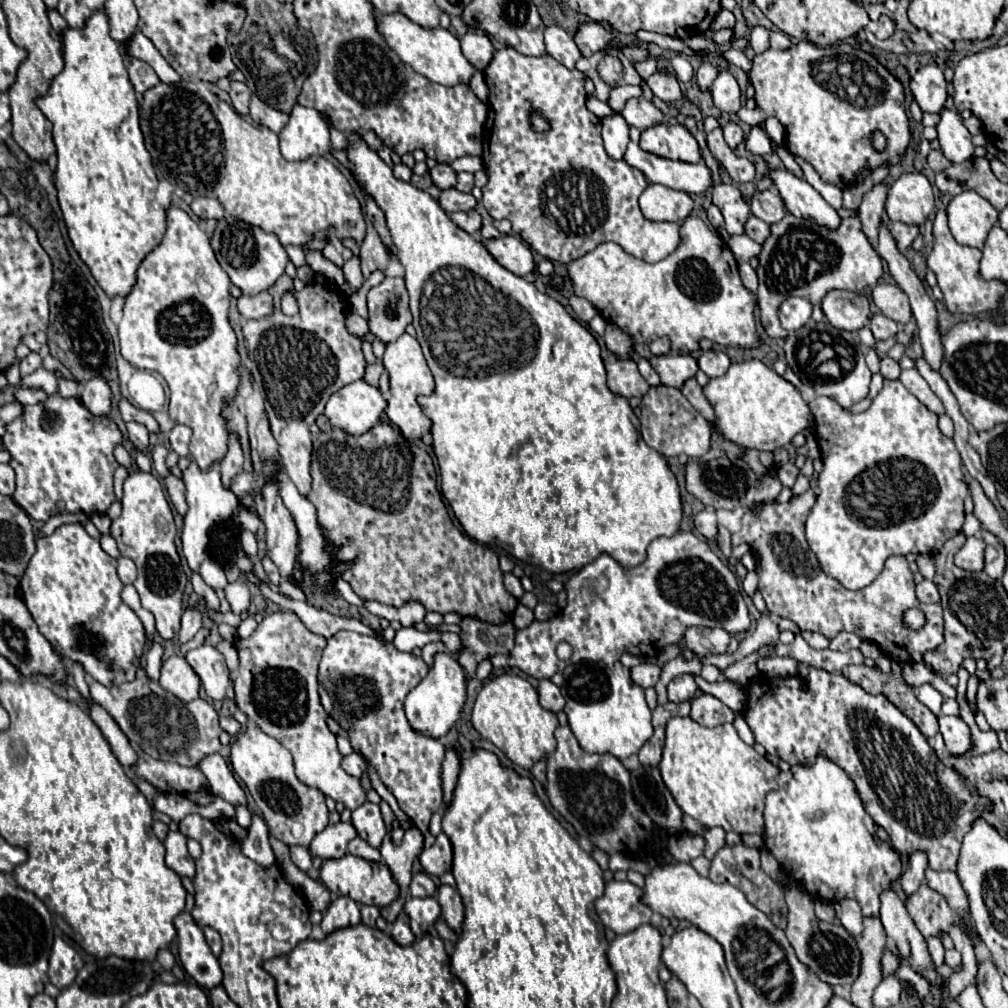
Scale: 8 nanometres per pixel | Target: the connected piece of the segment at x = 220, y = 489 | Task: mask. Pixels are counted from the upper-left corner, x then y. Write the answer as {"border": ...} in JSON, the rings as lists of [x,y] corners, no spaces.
{"border":[[[190,460],[190,466],[182,470],[182,480],[186,484],[186,502],[188,502],[188,512],[184,516],[184,528],[182,528],[182,546],[184,546],[184,556],[188,560],[188,566],[198,572],[200,562],[208,556],[208,532],[212,524],[224,522],[232,516],[232,512],[238,506],[238,498],[232,494],[232,490],[224,488],[222,476],[220,476],[220,464],[212,464],[208,470],[200,470],[194,460]]]}

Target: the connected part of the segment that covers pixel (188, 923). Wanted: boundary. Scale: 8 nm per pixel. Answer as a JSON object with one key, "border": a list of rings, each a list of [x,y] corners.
{"border":[[[180,912],[174,920],[178,930],[178,956],[188,976],[192,976],[204,990],[210,990],[222,982],[222,972],[216,956],[208,948],[202,928],[194,922],[192,914]]]}

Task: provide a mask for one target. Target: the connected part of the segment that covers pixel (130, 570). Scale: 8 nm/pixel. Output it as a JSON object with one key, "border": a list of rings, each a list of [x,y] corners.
{"border":[[[118,558],[118,576],[124,584],[132,584],[136,580],[136,564],[128,558]]]}

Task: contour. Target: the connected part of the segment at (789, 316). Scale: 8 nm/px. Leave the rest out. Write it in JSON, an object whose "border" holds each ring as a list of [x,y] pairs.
{"border":[[[786,298],[778,310],[784,330],[800,330],[812,316],[812,304],[804,298]]]}

